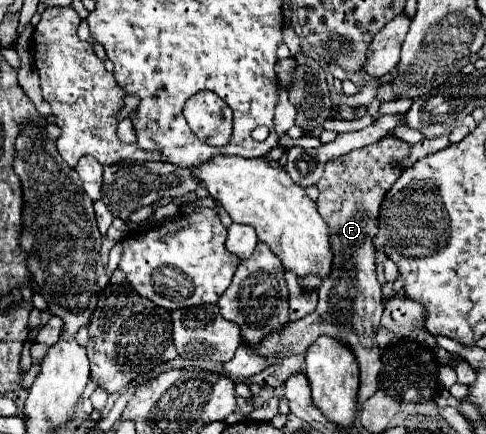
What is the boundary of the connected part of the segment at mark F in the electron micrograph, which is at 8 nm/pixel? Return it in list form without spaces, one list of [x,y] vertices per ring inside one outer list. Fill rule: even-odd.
[[[383,138],[371,146],[359,148],[325,164],[325,172],[317,182],[319,198],[317,206],[321,216],[329,224],[331,248],[333,248],[333,272],[329,280],[321,284],[321,302],[317,310],[301,320],[289,322],[275,332],[269,332],[259,344],[247,344],[255,354],[263,358],[287,358],[291,354],[307,354],[311,344],[319,336],[331,336],[345,344],[357,358],[361,384],[359,404],[365,402],[377,390],[379,374],[379,346],[375,332],[383,314],[381,284],[375,278],[375,248],[373,234],[377,234],[379,206],[387,190],[401,174],[399,160],[409,154],[409,144],[399,138]]]

